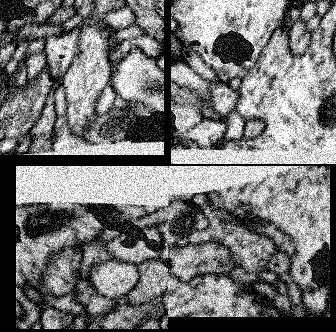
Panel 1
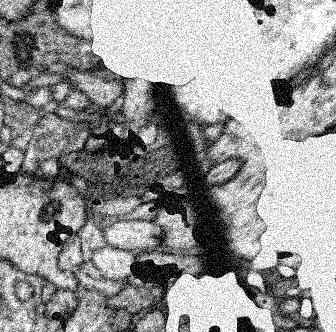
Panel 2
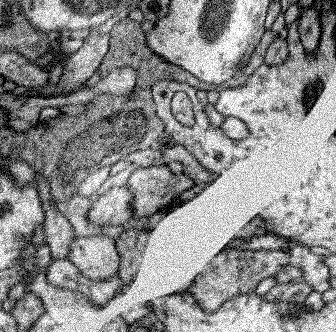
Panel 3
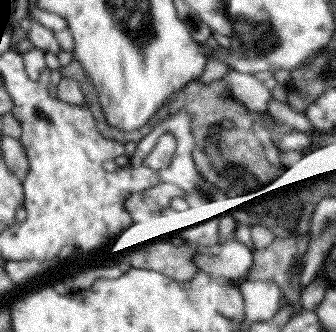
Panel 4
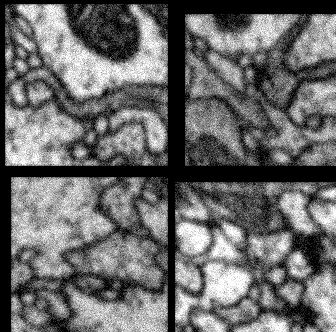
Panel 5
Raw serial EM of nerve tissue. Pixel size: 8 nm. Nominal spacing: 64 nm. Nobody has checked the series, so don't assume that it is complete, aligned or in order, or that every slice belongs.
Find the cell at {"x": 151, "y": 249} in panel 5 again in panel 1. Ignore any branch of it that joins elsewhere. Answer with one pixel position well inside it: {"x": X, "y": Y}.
{"x": 193, "y": 260}

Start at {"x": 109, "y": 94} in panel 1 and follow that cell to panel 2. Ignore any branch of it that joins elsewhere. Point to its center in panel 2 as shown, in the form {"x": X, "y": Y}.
{"x": 149, "y": 136}

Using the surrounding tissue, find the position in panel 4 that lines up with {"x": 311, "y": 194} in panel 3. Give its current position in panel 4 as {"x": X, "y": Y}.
{"x": 84, "y": 181}

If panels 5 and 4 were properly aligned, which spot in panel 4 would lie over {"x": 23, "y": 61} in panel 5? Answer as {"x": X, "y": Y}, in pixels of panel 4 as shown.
{"x": 56, "y": 60}

